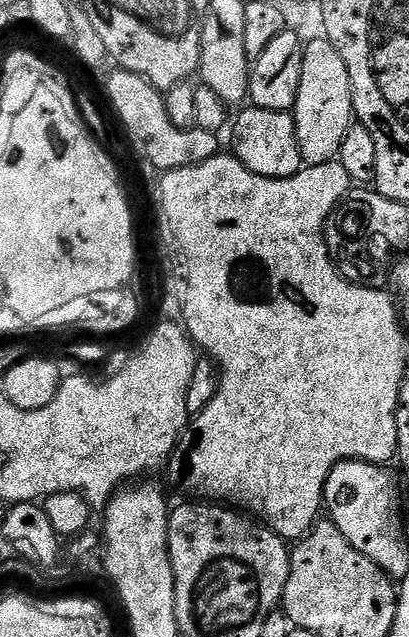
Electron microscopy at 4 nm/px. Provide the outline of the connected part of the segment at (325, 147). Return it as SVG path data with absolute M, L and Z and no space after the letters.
M324 37L314 39L310 44L301 48L302 64L298 74L298 92L294 95L294 142L298 145L298 156L307 167L315 167L321 163L329 163L337 156L340 145L346 136L346 130L352 126L354 102L350 92L348 69L344 65L340 53Z

